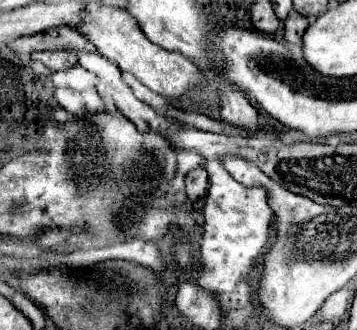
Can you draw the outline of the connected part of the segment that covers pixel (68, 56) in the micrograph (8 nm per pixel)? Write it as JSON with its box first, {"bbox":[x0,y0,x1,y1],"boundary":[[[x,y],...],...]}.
{"bbox":[32,51,78,71],"boundary":[[[40,51],[40,53],[32,53],[32,59],[44,63],[50,71],[64,71],[78,63],[76,53],[72,51]]]}

